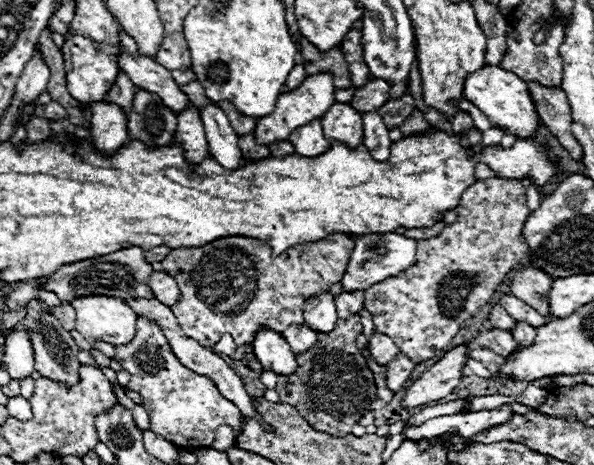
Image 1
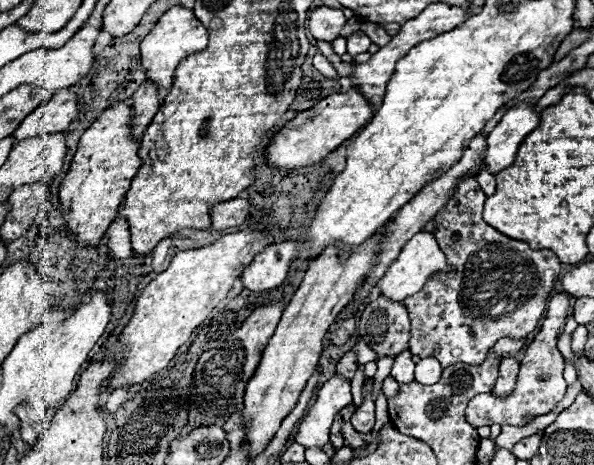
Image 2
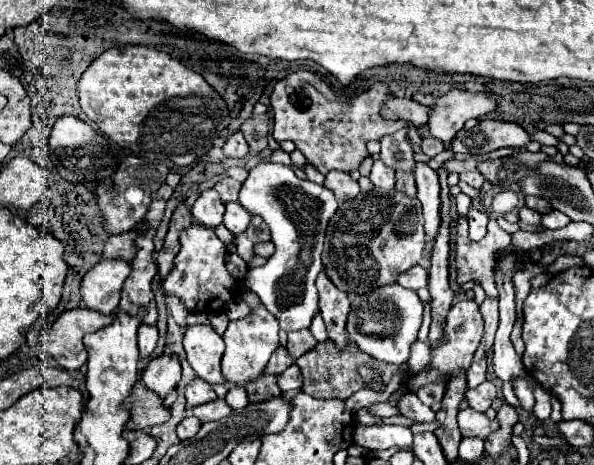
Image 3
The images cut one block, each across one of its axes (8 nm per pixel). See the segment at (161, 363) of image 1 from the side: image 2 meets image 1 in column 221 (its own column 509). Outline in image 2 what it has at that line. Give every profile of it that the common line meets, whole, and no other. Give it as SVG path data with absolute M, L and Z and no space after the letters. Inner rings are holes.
M556 294L546 310L546 318L542 322L540 332L536 334L534 342L526 348L526 356L520 364L520 374L518 374L518 382L512 390L512 394L500 398L500 396L492 396L490 392L478 394L468 402L466 408L466 420L474 426L492 426L492 424L508 424L508 426L526 426L528 422L532 422L534 418L548 414L556 408L556 404L564 398L566 394L566 382L564 382L564 356L558 350L558 336L560 336L560 328L564 326L566 318L568 318L568 310L570 310L570 298L566 294Z

